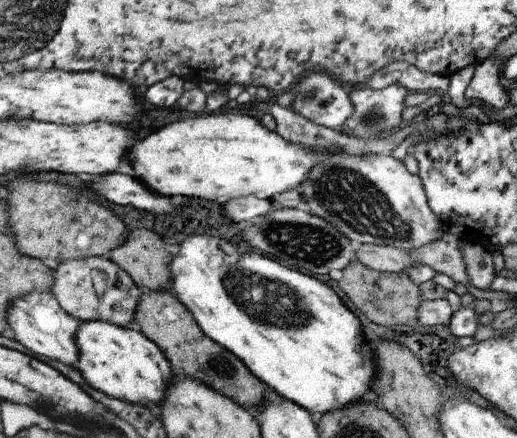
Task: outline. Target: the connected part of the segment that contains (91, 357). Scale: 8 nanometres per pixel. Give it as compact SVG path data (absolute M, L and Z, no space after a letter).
M100 320L81 322L76 332L79 347L78 371L82 377L102 393L124 399L128 403L158 405L173 381L171 363L165 353L142 332Z

